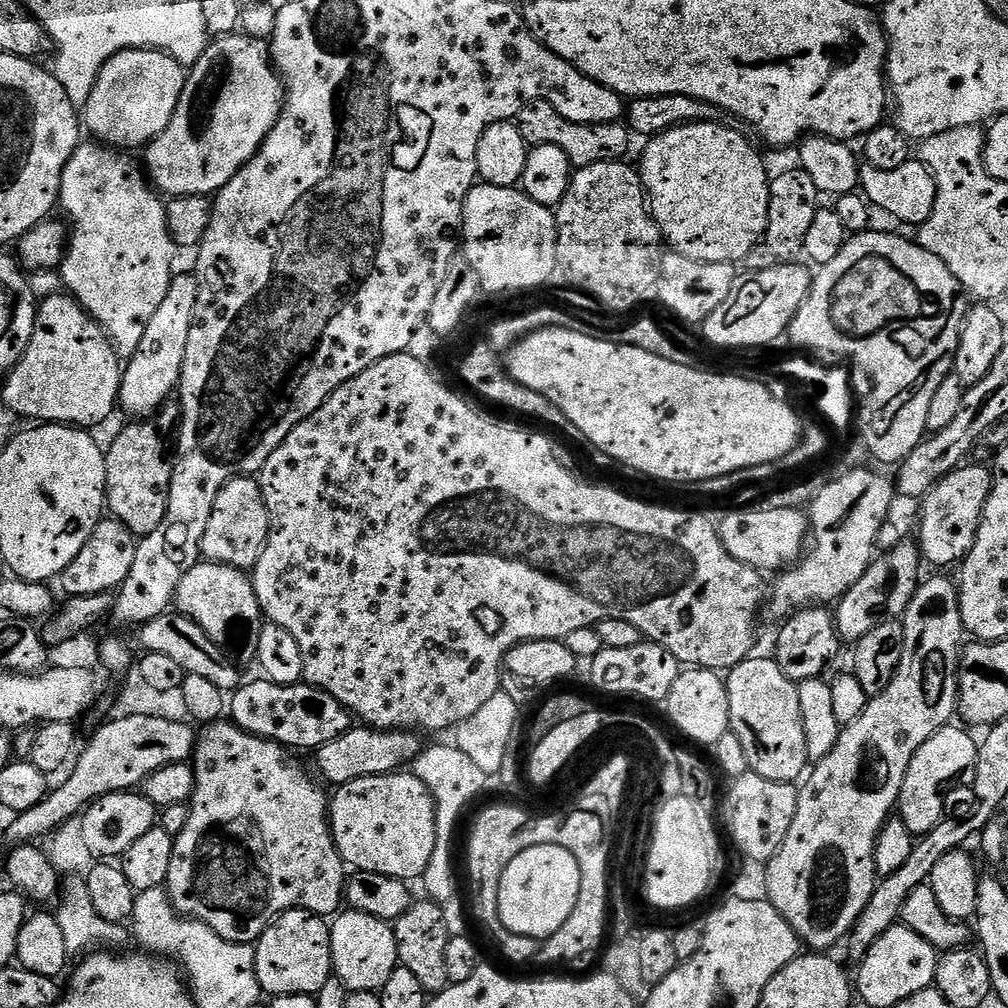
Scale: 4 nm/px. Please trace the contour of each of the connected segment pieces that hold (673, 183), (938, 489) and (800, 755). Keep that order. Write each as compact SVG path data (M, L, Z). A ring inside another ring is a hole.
M724 122L715 124L683 124L680 128L672 128L668 132L663 132L660 136L651 137L644 148L644 157L638 163L638 171L641 180L644 182L644 191L648 197L652 217L656 220L656 225L660 228L660 235L666 241L667 247L671 251L682 254L691 260L701 260L707 264L731 264L742 262L754 246L761 243L764 238L764 231L768 225L768 207L770 206L770 175L764 169L764 164L760 161L760 156L748 145L748 140L740 132L735 132L732 128L727 128Z
M965 463L963 466L954 469L950 474L946 474L946 478L942 478L935 486L925 494L920 508L920 536L918 535L918 543L923 559L928 560L932 564L937 564L937 569L948 570L951 564L959 565L964 557L968 555L968 551L974 546L974 542L978 538L978 526L982 522L982 514L986 502L990 498L990 490L992 489L992 470L991 467L980 464Z
M746 659L727 673L730 728L746 750L748 767L751 771L762 774L762 778L770 778L770 782L796 784L805 775L810 764L806 750L806 730L802 726L802 706L798 706L798 687L784 673L775 659L756 659Z

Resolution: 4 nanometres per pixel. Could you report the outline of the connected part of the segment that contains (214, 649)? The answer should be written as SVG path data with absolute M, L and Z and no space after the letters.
M178 610L163 612L158 618L150 622L139 625L141 649L144 652L154 654L167 654L169 658L175 658L184 667L185 673L193 672L202 674L209 682L214 682L216 686L223 690L235 690L240 687L242 677L241 669L233 664L229 653L225 652L190 618L186 618Z

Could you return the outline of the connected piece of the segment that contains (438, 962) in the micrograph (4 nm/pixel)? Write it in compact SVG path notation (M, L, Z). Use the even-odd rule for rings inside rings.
M429 898L421 899L413 902L406 914L402 914L394 922L396 958L399 967L412 971L428 993L445 992L449 986L446 974L446 946L452 941L454 932L453 929L448 929L445 905Z

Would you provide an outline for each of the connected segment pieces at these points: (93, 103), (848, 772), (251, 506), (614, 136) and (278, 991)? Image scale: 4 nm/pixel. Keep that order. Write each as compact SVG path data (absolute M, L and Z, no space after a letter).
M128 48L112 55L103 64L99 76L95 80L91 97L84 105L82 116L85 129L95 135L99 143L118 150L136 150L138 146L145 147L164 132L170 118L180 101L182 90L187 80L186 70L172 56L156 49Z
M936 575L940 576L932 576L929 580L927 577L927 579L921 583L914 594L914 598L910 602L910 606L906 609L902 617L902 623L904 625L904 657L898 666L894 682L890 682L890 686L886 686L886 690L882 690L882 694L878 694L869 699L862 718L858 718L853 724L847 725L840 733L836 748L811 769L811 772L813 771L812 777L810 777L810 772L810 775L803 781L802 787L800 788L798 814L794 814L794 826L790 826L790 834L786 838L786 842L782 842L778 854L773 860L767 861L768 900L784 915L786 920L790 922L790 926L796 931L796 935L800 937L801 941L803 941L807 947L808 944L812 947L809 949L832 950L828 948L834 947L840 939L843 941L855 927L856 923L859 922L859 916L866 910L867 903L870 902L871 896L874 894L878 883L878 873L876 871L876 840L880 837L880 831L883 830L884 823L889 820L893 815L894 809L897 807L900 799L900 791L902 790L902 782L906 778L906 770L910 766L914 754L918 754L920 747L922 747L939 728L945 727L945 725L951 721L948 719L950 719L952 715L954 717L957 715L958 701L960 699L962 649L966 644L966 633L964 623L962 622L962 614L960 613L960 589L955 579L947 580L947 578L944 577L947 575Z
M233 476L230 482L226 482L226 486L222 486L222 490L218 490L218 498L214 498L214 510L210 514L210 522L200 547L203 559L231 568L251 570L256 567L258 558L262 558L262 550L266 550L271 530L272 523L259 479Z
M538 99L530 102L514 121L520 129L522 138L531 147L558 146L558 150L566 153L570 158L573 169L594 166L594 162L610 162L611 160L624 160L627 152L632 148L633 133L627 123L614 124L579 124L570 122L558 114L558 110L548 100Z
M292 908L275 920L268 929L261 934L254 945L256 949L256 973L260 983L261 993L269 997L289 996L290 994L302 994L303 996L315 996L322 986L334 974L332 967L332 929L325 917L318 916L314 912L306 912L303 908Z

